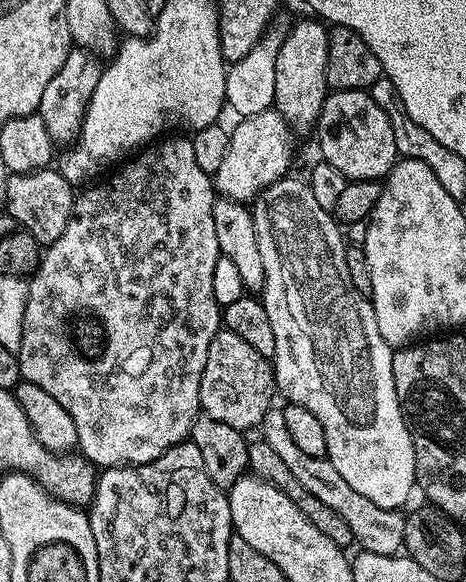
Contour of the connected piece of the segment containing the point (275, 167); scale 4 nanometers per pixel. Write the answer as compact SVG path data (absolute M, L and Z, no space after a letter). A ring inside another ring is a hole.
M271 108L242 118L238 127L230 130L228 152L220 168L212 176L214 189L223 198L231 198L243 204L253 203L273 182L287 177L290 166L290 125Z

